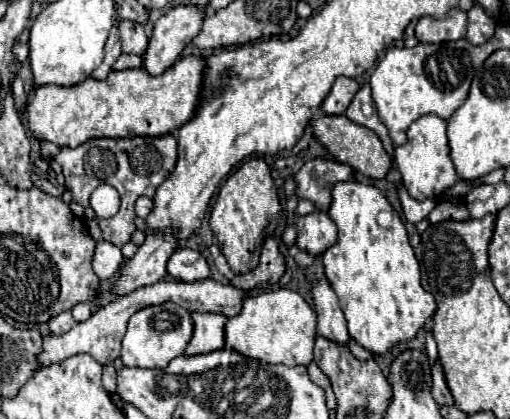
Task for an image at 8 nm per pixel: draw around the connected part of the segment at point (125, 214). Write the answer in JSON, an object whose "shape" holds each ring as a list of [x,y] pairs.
{"shape":[[[164,134],[164,136],[134,136],[134,138],[96,138],[80,144],[78,148],[62,148],[62,152],[54,158],[66,176],[66,188],[72,192],[74,202],[82,204],[86,208],[86,218],[96,218],[94,210],[90,208],[88,200],[90,194],[100,186],[100,184],[110,184],[118,190],[122,198],[122,206],[116,216],[112,218],[96,218],[102,232],[104,240],[122,248],[128,240],[130,234],[136,230],[134,228],[134,202],[140,196],[154,196],[156,188],[172,174],[176,166],[176,136],[174,134]]]}

